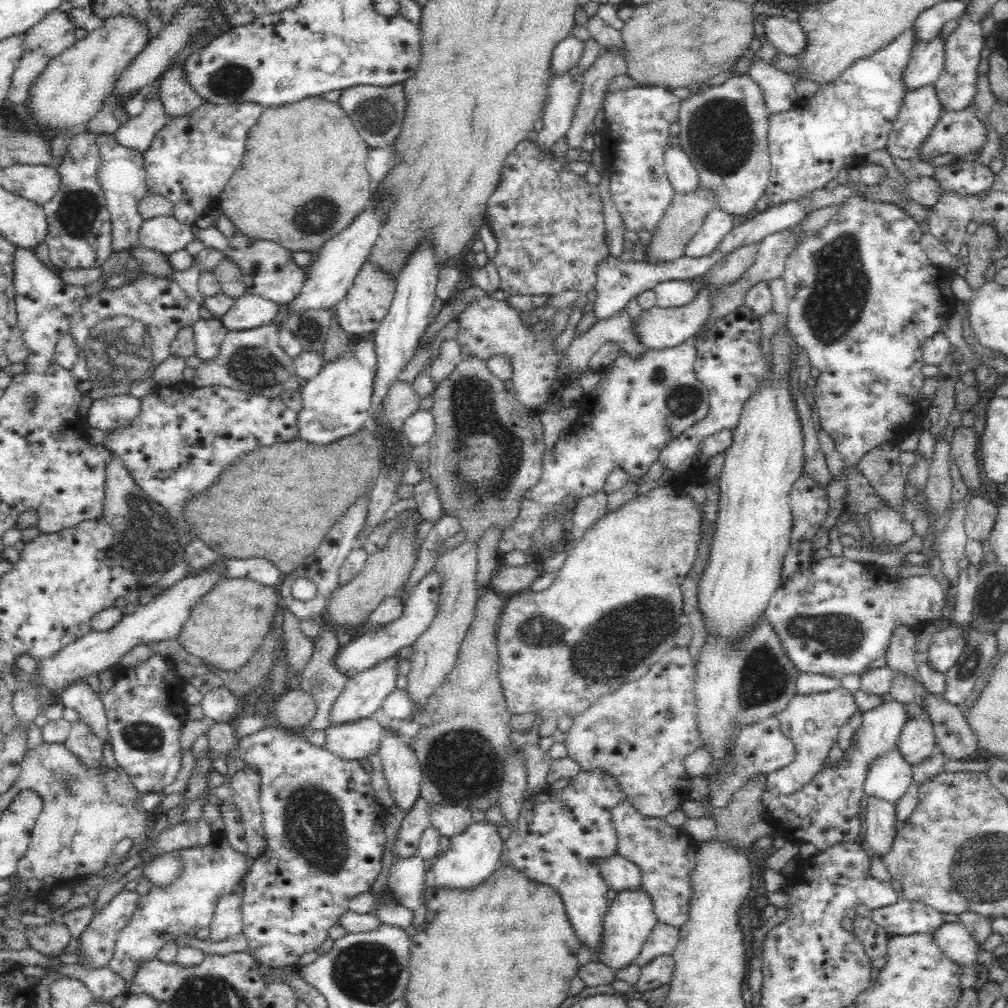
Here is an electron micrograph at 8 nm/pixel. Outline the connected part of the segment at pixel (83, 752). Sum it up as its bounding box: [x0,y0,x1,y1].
[64,717,102,767]

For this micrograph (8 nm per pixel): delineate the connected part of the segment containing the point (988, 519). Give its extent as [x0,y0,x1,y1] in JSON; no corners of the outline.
[965,495,998,540]

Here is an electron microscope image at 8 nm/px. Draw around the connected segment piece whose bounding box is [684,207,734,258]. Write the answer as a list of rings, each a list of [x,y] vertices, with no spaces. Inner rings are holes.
[[[718,207],[708,212],[704,225],[692,236],[684,254],[692,258],[712,254],[718,248],[722,239],[728,235],[728,232],[734,229],[733,217]]]

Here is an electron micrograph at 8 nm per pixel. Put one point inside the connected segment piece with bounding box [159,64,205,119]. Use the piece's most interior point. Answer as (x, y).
(179, 101)

